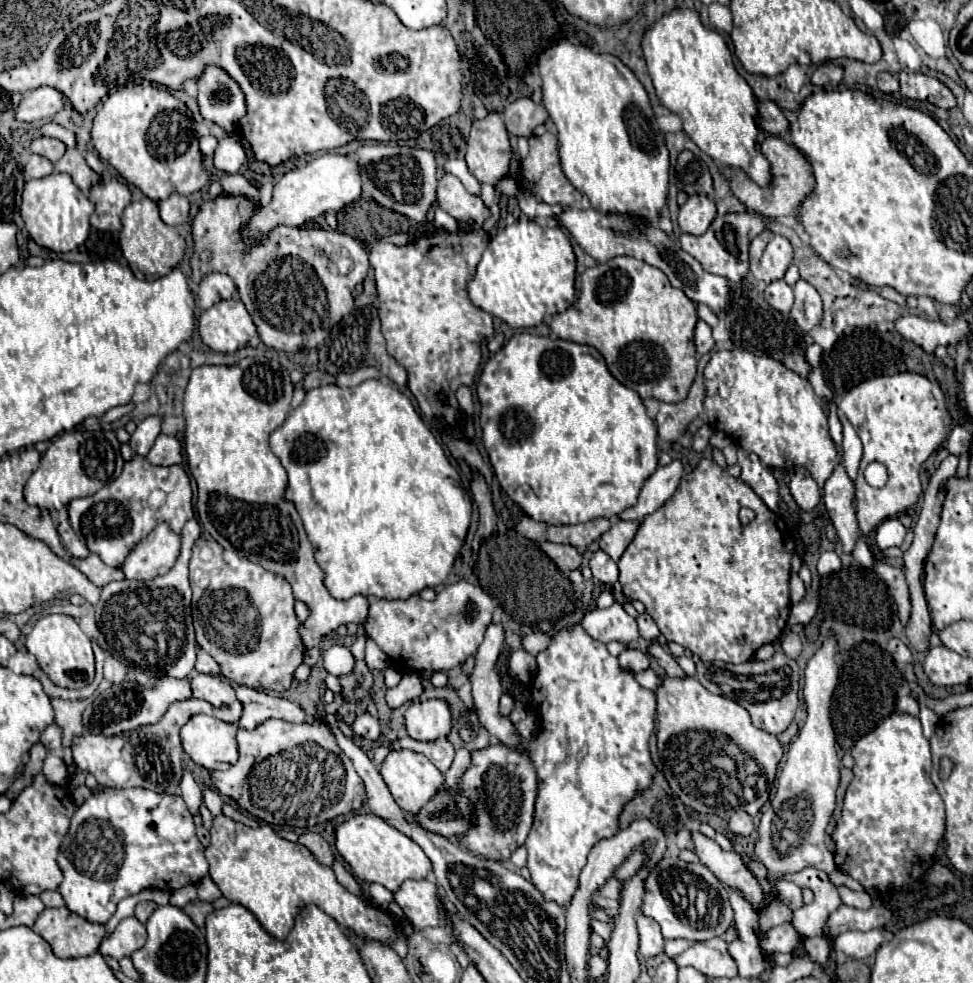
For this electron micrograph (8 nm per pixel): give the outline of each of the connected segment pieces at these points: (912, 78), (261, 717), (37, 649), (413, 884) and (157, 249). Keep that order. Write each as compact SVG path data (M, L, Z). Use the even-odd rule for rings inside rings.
M900 72L900 94L914 100L926 100L944 110L956 108L952 90L938 78L920 72Z
M236 686L234 692L238 702L242 704L242 716L238 720L240 728L254 730L258 724L262 724L268 718L280 718L286 722L312 720L312 716L308 716L298 704L288 702L284 698L272 698L266 692L248 686Z
M64 614L42 616L26 636L26 648L36 656L44 674L60 688L84 688L94 680L94 654L90 638L80 630L74 618Z
M406 880L400 890L394 892L394 902L404 910L406 918L416 930L428 926L446 926L440 914L440 892L436 884L428 880Z
M142 198L126 206L122 214L122 226L124 228L120 232L120 248L136 278L142 280L146 272L156 276L166 276L180 264L186 250L186 242L174 226L168 226L160 220L158 206L150 198Z

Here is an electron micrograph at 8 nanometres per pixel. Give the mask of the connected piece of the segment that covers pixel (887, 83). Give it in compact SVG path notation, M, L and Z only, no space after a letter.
M880 72L880 74L878 74L878 88L880 88L880 92L884 92L884 94L898 92L898 78L896 78L896 74Z

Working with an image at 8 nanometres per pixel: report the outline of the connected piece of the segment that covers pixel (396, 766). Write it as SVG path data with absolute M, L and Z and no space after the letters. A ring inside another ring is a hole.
M402 750L402 752L390 752L380 768L380 774L386 782L386 786L390 788L390 794L392 798L396 800L396 804L404 810L404 812L410 812L410 814L418 814L432 798L434 794L442 788L444 784L444 776L442 772L422 754L416 754L416 752L410 752L410 750Z

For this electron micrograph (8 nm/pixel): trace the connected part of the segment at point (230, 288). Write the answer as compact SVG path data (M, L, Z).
M220 272L206 274L200 280L200 286L198 286L198 294L196 294L198 296L198 306L202 310L206 310L212 304L216 304L218 300L232 298L234 292L236 292L236 286L234 286L234 282L232 282L230 276L220 274Z

